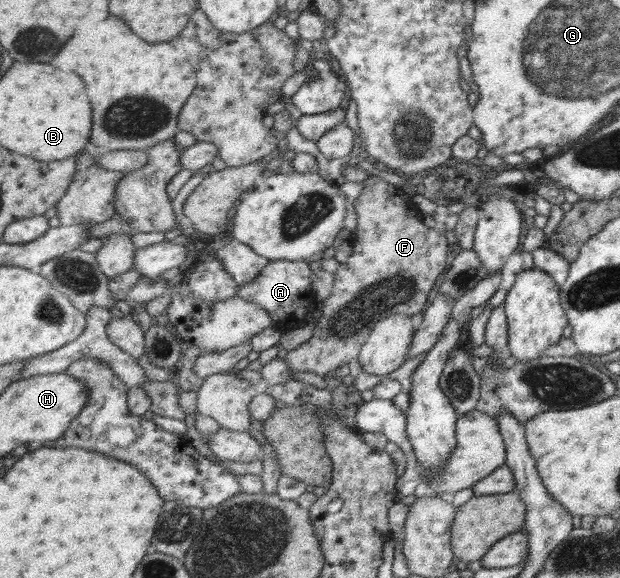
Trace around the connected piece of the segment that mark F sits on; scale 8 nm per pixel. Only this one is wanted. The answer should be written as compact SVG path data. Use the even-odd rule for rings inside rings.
M370 174L362 181L362 193L354 201L352 209L357 216L356 230L352 233L354 243L352 255L341 263L336 270L332 293L323 303L323 313L317 320L316 327L308 342L288 353L284 353L284 361L296 372L310 372L324 377L338 371L340 366L350 363L359 357L368 335L376 324L386 317L396 314L420 316L436 279L446 269L448 263L448 241L443 232L426 227L422 221L423 214L416 211L412 195L402 189L386 183L378 176Z

